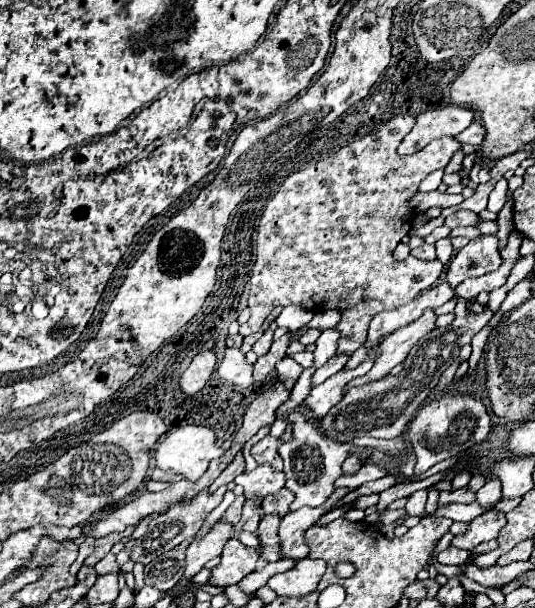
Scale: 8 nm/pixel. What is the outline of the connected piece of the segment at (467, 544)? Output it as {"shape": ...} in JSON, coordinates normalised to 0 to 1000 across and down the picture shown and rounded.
{"shape":[[[910,840],[907,847],[895,847],[892,854],[884,854],[877,860],[877,870],[869,880],[850,880],[843,896],[880,906],[888,896],[925,887],[933,880],[936,867],[944,863],[944,857],[948,854],[936,840]]]}

